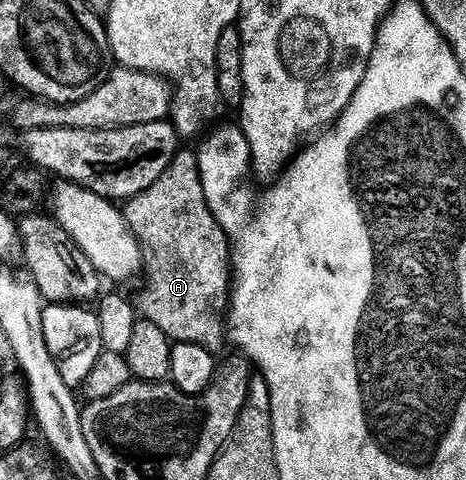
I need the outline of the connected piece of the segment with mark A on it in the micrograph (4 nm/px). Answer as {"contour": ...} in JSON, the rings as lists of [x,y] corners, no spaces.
{"contour":[[[182,149],[178,153],[177,159],[167,168],[167,172],[163,172],[163,176],[159,176],[159,180],[155,180],[155,184],[151,184],[151,188],[139,192],[139,196],[124,203],[123,213],[127,224],[132,228],[134,236],[137,237],[137,242],[141,246],[143,266],[147,274],[149,270],[150,298],[145,310],[143,306],[144,317],[159,328],[163,328],[163,332],[169,337],[170,342],[195,344],[199,348],[207,348],[207,352],[211,352],[215,356],[220,355],[220,350],[227,346],[227,315],[231,309],[231,247],[229,237],[223,232],[223,228],[217,223],[207,204],[207,196],[203,196],[203,180],[199,176],[199,160],[196,153],[192,149],[190,151]]]}

